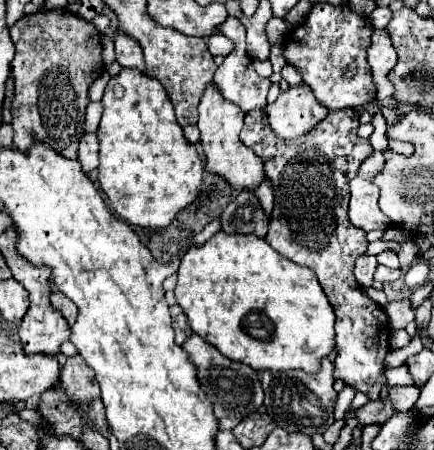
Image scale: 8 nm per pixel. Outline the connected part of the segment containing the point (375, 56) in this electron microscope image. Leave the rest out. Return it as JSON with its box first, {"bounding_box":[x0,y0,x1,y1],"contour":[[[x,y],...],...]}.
{"bounding_box":[368,29,396,103],"contour":[[[376,29],[372,35],[372,45],[368,49],[368,63],[372,67],[372,77],[378,87],[376,101],[380,103],[386,97],[394,95],[394,85],[386,77],[396,63],[396,51],[394,51],[390,37],[386,35],[384,29]]]}

